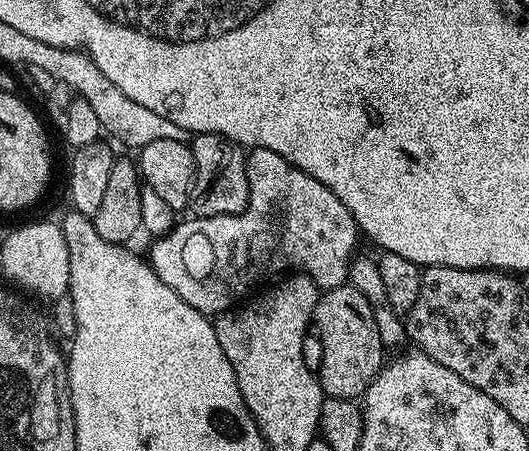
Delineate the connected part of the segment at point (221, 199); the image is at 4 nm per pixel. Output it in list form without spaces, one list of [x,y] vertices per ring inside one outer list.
[[[200,132],[190,141],[195,163],[195,183],[191,186],[190,211],[196,217],[235,216],[247,209],[249,182],[247,157],[244,149],[234,140],[216,132]]]

